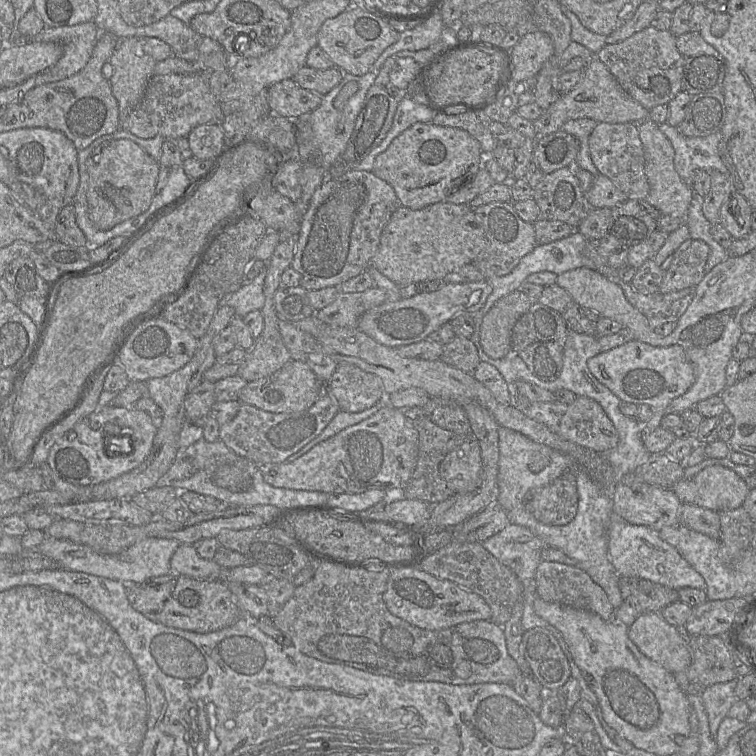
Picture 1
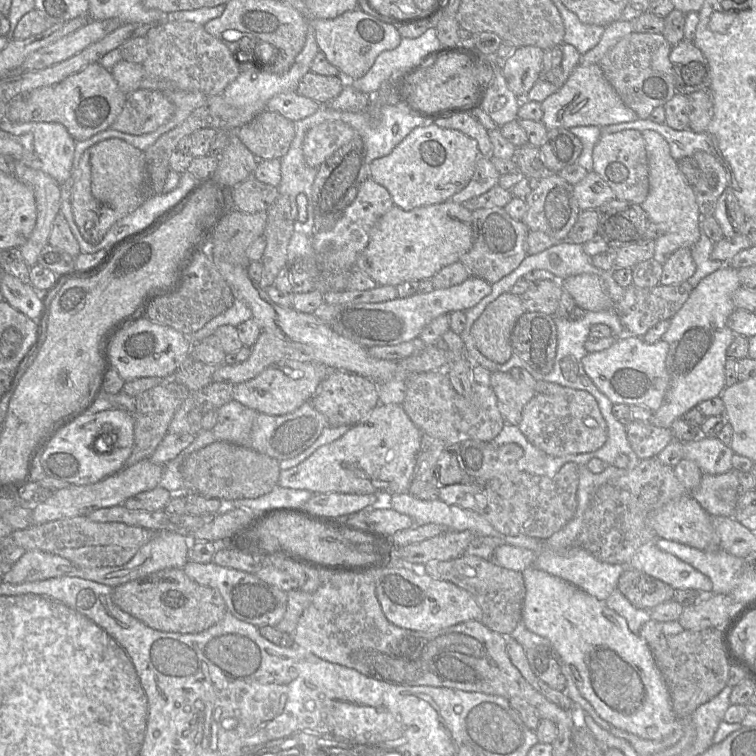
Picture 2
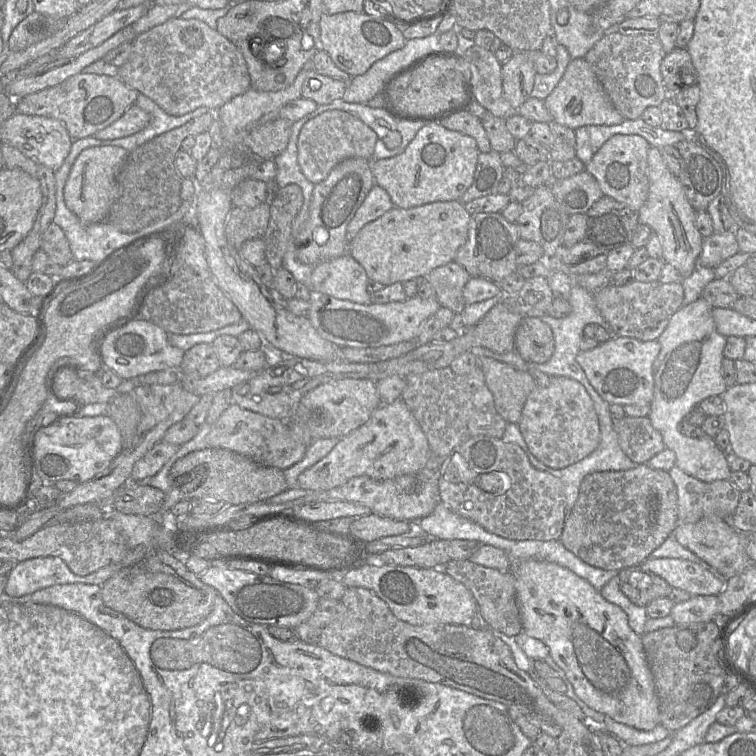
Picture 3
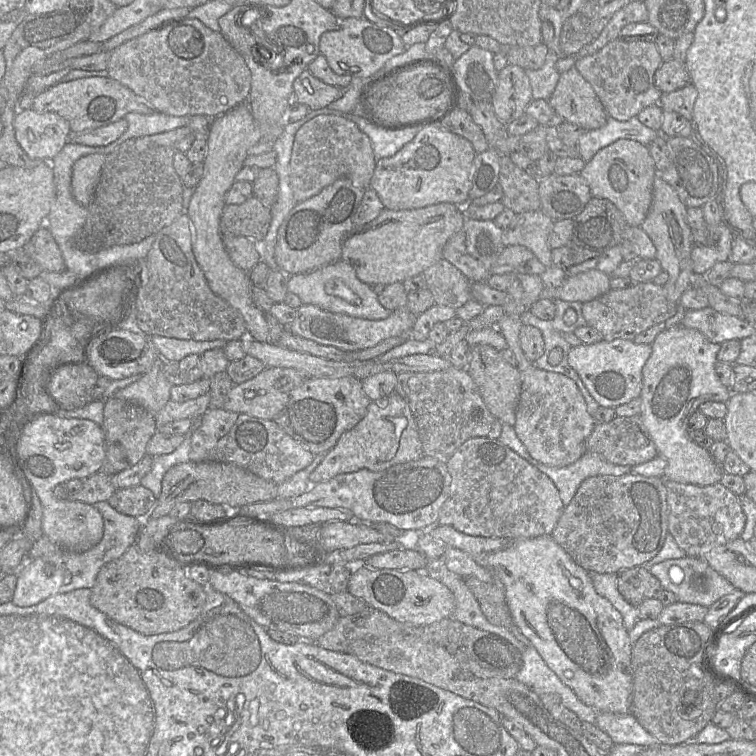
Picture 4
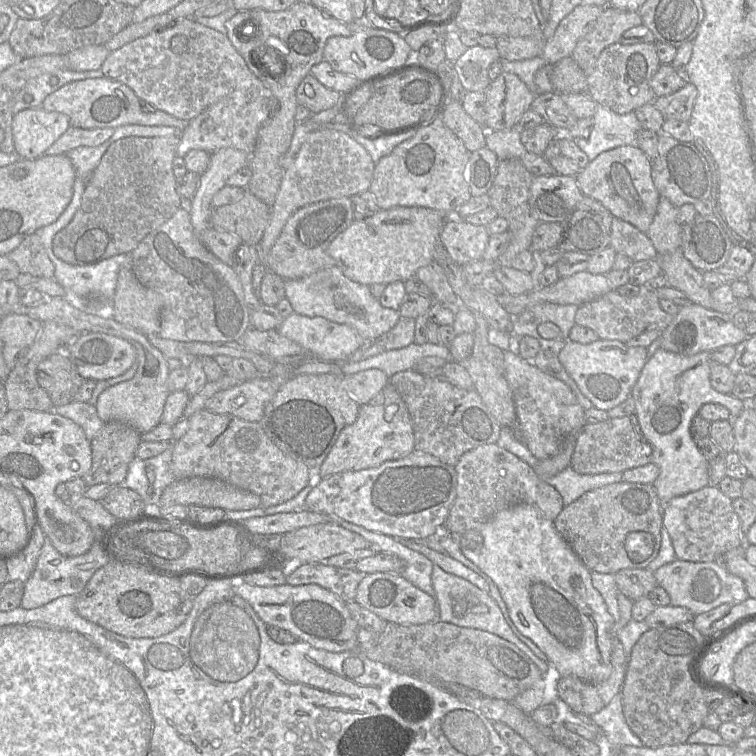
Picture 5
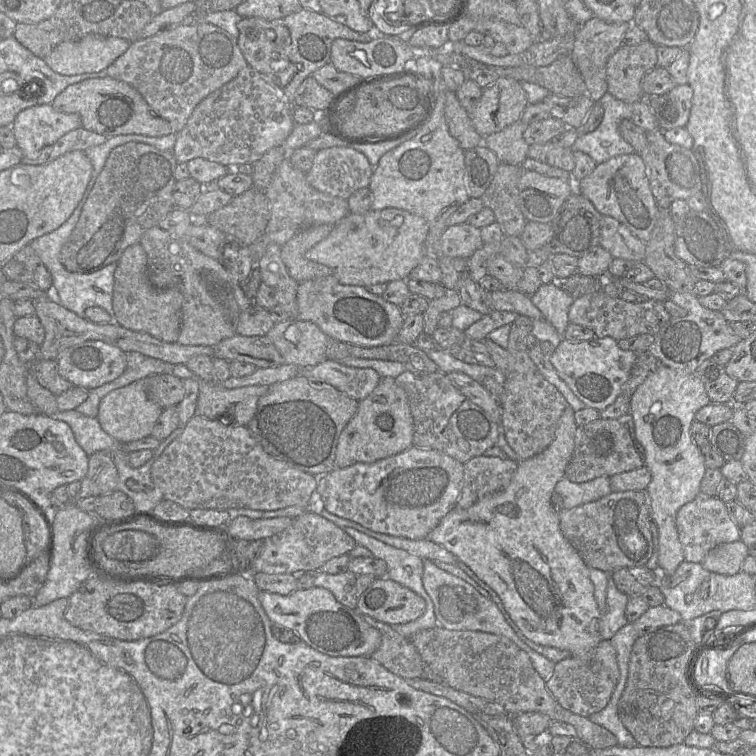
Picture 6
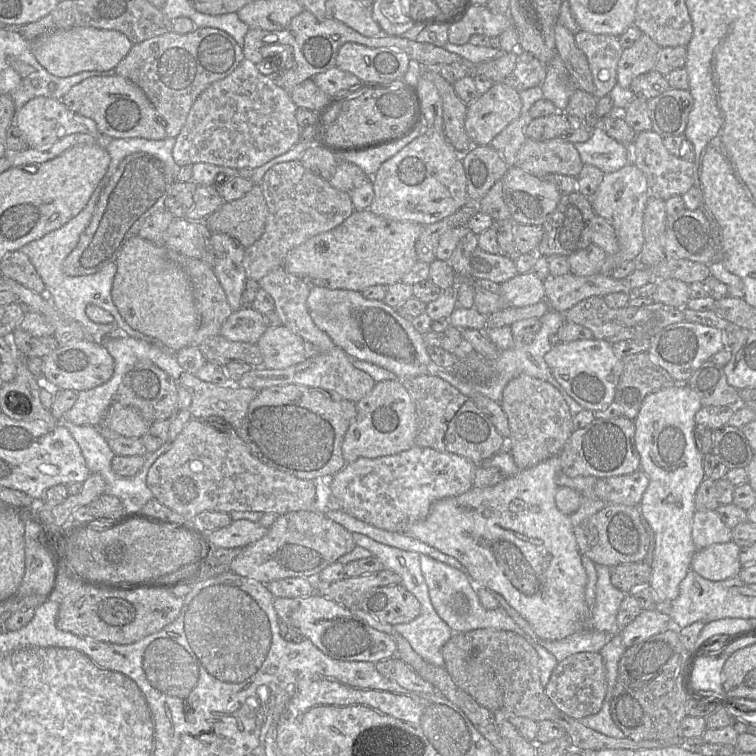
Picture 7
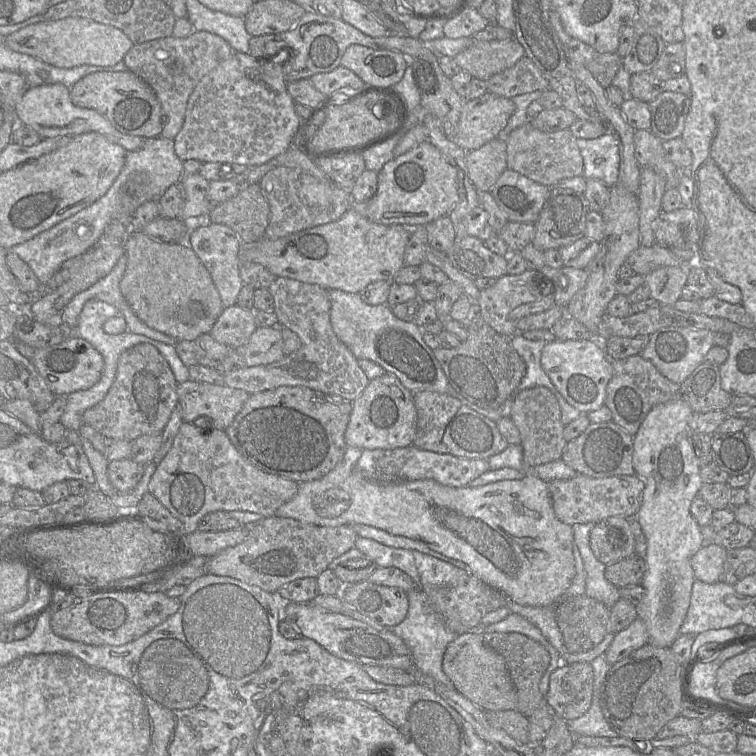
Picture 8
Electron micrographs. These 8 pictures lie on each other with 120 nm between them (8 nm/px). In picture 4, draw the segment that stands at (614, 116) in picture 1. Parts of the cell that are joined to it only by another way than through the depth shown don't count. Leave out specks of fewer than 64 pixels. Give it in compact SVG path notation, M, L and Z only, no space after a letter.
M575 66L560 75L548 102L564 122L575 124L584 131L601 128L608 119L594 89Z

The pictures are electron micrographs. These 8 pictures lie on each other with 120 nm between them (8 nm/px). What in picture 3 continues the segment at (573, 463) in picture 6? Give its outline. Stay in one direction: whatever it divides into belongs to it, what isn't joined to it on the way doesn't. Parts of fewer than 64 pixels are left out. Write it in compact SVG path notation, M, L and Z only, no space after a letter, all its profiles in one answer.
M625 416L614 420L614 431L622 451L636 464L645 464L666 446L648 417Z

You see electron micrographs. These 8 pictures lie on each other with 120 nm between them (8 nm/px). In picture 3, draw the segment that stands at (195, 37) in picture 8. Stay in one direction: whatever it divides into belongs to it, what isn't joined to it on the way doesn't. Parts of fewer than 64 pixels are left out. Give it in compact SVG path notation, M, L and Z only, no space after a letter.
M171 18L138 34L117 77L155 102L171 116L200 107L216 111L251 88L247 64L239 49L217 30L198 19Z

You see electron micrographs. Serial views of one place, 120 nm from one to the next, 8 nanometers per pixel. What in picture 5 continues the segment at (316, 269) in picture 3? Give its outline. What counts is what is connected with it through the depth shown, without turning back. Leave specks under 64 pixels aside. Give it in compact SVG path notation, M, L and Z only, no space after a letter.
M337 265L297 280L285 280L285 297L294 313L323 317L354 328L364 341L371 341L391 330L401 319L399 310L381 306L368 286L348 279Z

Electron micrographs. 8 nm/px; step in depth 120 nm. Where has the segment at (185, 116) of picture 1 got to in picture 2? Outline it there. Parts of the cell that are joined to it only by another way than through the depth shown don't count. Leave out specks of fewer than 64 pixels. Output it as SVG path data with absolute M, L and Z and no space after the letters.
M138 88L127 95L124 108L110 129L131 135L148 134L165 124L174 110L161 91Z

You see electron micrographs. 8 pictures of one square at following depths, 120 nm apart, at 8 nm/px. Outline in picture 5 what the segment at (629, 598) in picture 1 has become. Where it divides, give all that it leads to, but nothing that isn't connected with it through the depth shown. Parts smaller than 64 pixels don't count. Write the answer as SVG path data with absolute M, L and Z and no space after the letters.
M648 568L622 569L615 573L615 582L619 591L632 601L647 597L657 586L654 572Z

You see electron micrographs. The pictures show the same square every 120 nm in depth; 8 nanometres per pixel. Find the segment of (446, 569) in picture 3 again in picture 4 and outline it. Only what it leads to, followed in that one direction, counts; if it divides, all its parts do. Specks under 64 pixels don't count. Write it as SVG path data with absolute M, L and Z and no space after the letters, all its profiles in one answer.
M473 576L465 578L465 584L474 594L483 614L491 624L507 629L513 626L503 584L499 587L493 582L483 582Z

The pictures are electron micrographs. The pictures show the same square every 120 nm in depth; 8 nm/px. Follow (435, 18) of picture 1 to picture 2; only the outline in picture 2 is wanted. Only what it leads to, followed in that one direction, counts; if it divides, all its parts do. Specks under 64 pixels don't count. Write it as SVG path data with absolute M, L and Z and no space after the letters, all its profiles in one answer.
M429 28L417 38L402 38L400 44L379 54L370 70L352 81L353 87L365 94L375 94L389 78L414 65L427 52L439 47L436 28Z

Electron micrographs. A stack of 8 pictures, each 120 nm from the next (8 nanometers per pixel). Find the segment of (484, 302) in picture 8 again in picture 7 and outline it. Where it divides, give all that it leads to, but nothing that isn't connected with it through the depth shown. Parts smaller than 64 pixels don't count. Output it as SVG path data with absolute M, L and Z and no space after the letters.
M534 273L518 274L500 285L499 294L508 307L526 307L545 300L544 283Z

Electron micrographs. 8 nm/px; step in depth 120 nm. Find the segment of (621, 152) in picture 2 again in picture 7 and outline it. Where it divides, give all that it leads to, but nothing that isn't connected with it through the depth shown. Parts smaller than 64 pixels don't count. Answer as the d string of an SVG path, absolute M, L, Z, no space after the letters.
M632 162L618 171L604 174L595 194L590 198L596 215L606 219L614 228L619 250L608 255L600 273L611 276L615 268L624 262L637 260L643 246L643 216L650 191L646 176Z

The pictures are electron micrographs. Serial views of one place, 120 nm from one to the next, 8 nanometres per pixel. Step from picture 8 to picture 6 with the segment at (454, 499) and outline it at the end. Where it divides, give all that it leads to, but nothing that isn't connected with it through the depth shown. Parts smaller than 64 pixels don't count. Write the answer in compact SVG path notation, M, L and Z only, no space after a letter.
M568 403L563 411L558 426L555 432L552 443L541 453L526 460L519 460L518 468L510 482L510 484L502 491L490 494L479 502L467 509L455 507L440 521L437 527L428 535L427 539L441 545L460 561L465 563L477 577L493 589L503 602L506 611L511 619L520 628L523 634L533 642L543 645L555 647L561 650L567 650L571 656L582 656L592 652L595 647L601 642L602 638L599 632L599 622L601 619L601 612L599 611L595 596L594 586L590 579L589 567L584 560L571 545L571 543L564 537L560 530L559 511L557 511L551 503L551 496L554 492L556 484L565 477L565 470L574 452L575 433L578 425L575 422L575 411Z

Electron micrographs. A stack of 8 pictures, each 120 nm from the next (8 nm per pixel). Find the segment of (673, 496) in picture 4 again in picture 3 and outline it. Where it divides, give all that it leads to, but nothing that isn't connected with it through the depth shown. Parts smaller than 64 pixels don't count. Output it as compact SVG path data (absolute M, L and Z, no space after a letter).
M676 465L668 471L677 490L678 524L718 516L732 524L741 492L727 479L703 482Z

